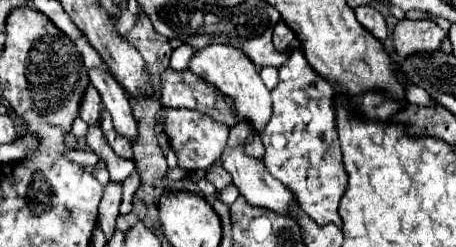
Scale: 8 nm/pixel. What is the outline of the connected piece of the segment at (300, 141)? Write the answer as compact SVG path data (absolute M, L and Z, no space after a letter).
M290 47L290 57L280 67L280 83L272 89L274 113L260 139L266 147L264 165L272 177L282 181L296 195L302 211L318 225L340 225L338 203L348 185L342 165L342 149L336 131L336 93L304 59L298 47Z

